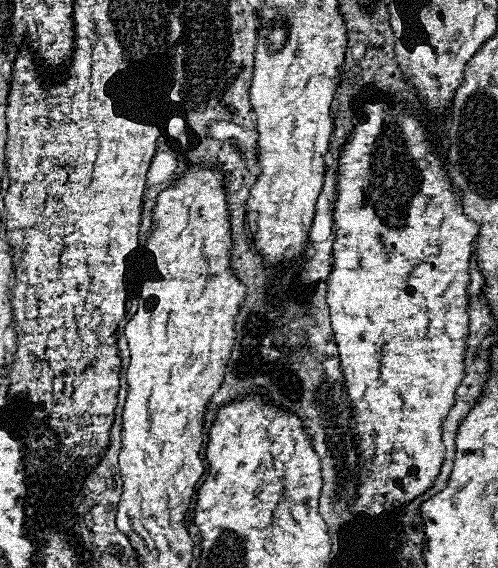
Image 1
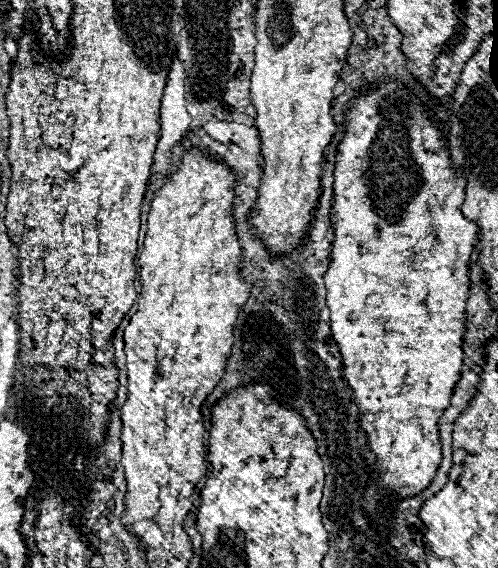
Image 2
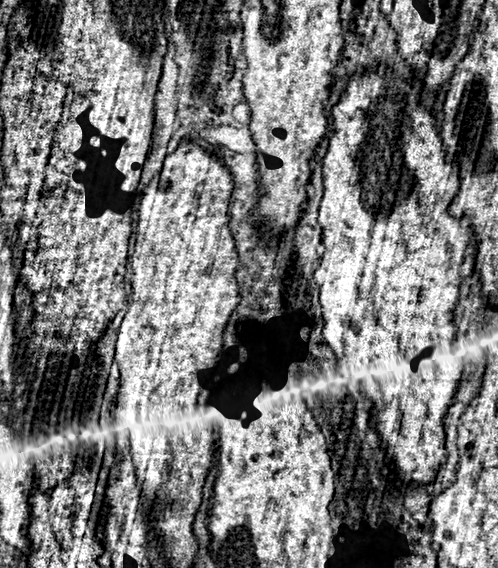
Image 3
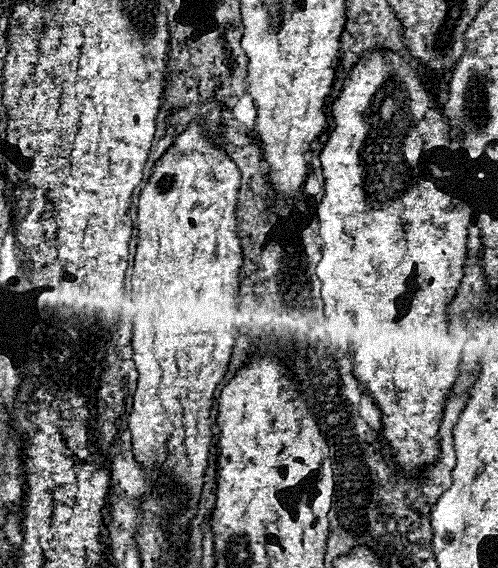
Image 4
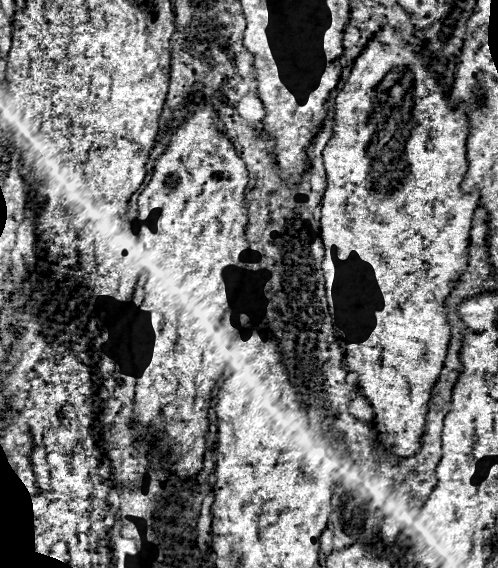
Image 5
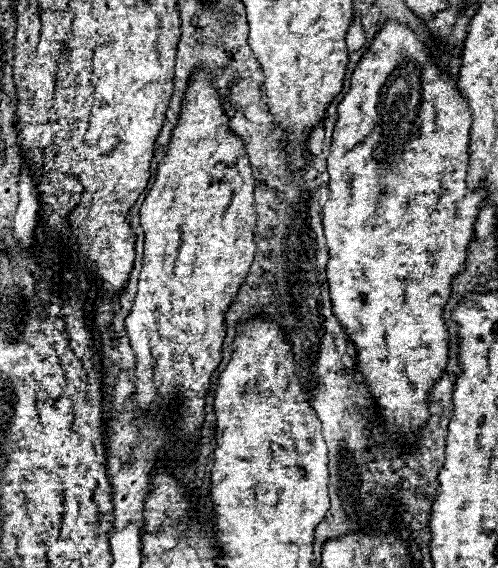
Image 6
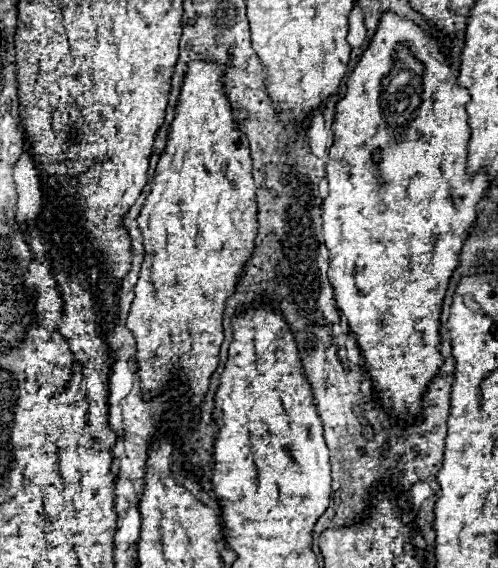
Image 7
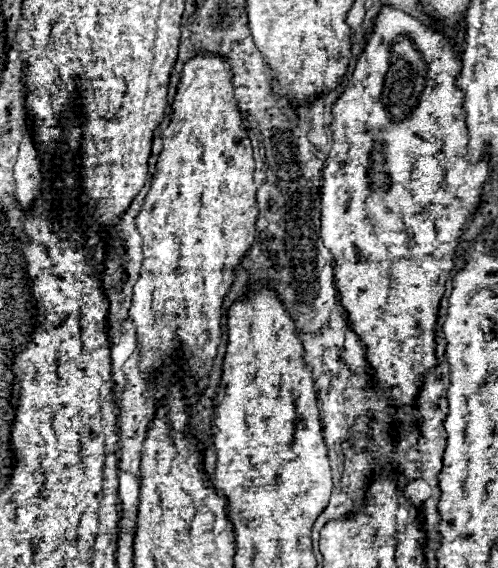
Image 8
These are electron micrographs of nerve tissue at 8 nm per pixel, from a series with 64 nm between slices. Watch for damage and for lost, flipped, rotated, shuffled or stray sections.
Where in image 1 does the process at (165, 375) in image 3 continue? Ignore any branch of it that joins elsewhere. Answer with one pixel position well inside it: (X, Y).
(179, 340)

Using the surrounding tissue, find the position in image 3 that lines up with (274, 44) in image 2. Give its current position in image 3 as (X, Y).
(265, 46)

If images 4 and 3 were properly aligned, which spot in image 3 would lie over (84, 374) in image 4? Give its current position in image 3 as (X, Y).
(68, 375)

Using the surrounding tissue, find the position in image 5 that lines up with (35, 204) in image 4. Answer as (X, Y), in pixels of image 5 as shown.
(47, 208)

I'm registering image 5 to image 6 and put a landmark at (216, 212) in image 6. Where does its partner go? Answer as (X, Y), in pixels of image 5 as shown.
(212, 208)

